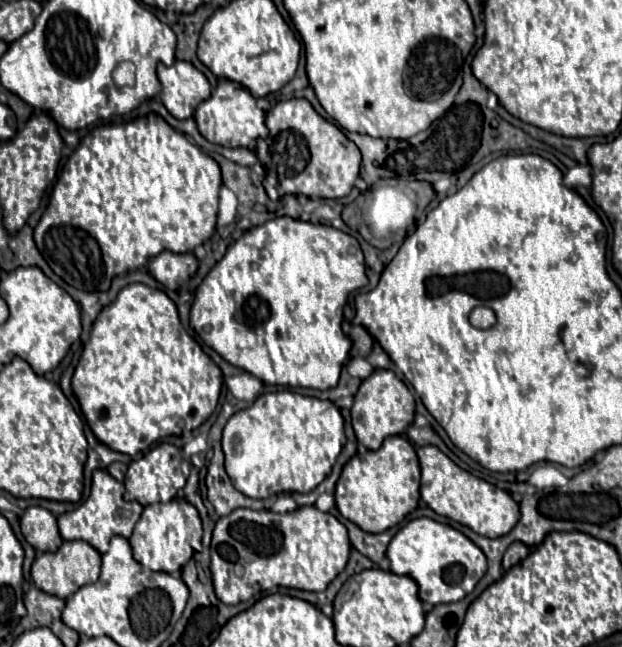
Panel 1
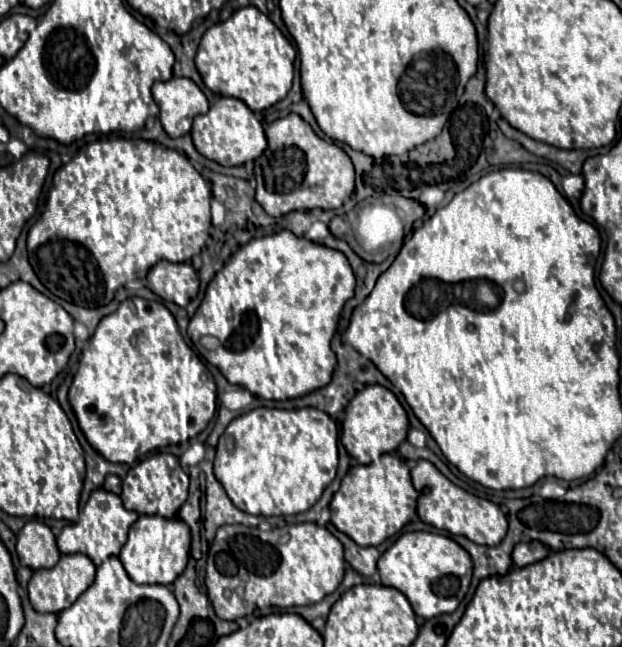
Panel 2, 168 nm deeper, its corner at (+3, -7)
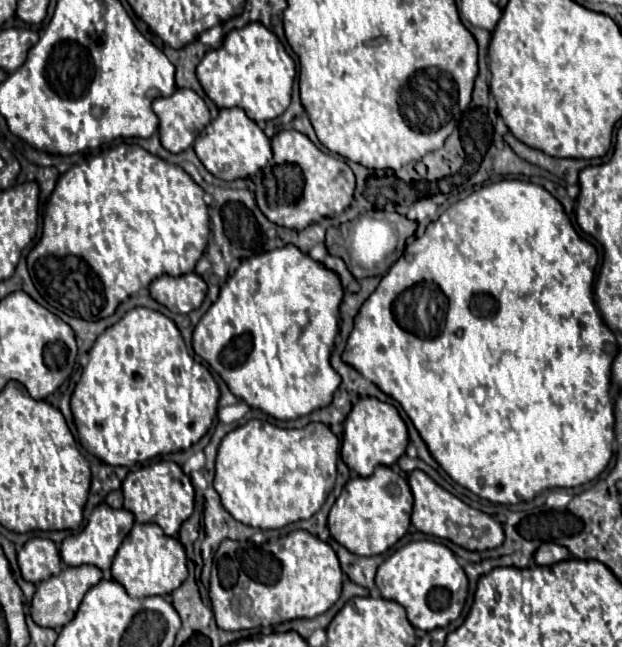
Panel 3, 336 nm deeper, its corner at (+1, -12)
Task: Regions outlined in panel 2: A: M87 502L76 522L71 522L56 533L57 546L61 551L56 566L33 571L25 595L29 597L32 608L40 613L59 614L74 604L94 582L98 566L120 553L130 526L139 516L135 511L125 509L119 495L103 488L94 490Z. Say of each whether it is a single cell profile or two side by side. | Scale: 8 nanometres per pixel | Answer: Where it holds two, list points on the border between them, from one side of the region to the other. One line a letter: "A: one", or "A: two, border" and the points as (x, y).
A: two, border (61, 554), (81, 552), (97, 567)

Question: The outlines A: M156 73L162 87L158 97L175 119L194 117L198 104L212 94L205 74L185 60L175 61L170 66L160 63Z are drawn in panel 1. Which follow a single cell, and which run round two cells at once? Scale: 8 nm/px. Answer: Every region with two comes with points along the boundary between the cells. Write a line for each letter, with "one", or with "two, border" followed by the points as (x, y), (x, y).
A: one

